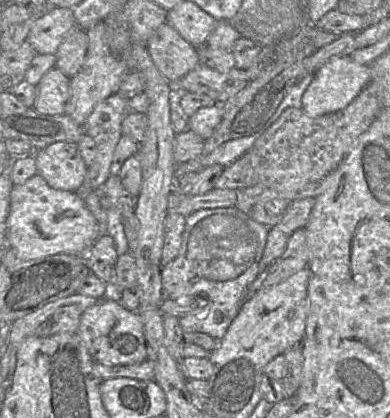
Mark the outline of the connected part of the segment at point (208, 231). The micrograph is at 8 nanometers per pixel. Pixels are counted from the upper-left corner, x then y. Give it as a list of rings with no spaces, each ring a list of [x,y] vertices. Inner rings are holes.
[[[235,206],[200,209],[186,217],[180,251],[176,258],[161,270],[165,297],[181,305],[190,305],[192,300],[202,302],[199,304],[200,309],[196,307],[191,313],[179,318],[183,333],[205,333],[217,341],[225,336],[230,324],[249,297],[252,283],[260,275],[260,260],[267,243],[269,230],[269,227],[254,221]]]

